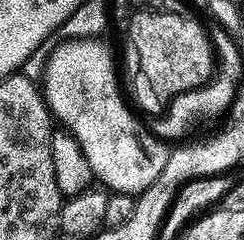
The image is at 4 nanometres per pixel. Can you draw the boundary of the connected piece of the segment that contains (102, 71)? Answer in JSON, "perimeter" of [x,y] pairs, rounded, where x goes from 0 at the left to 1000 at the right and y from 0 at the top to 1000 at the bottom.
{"perimeter":[[[418,154],[283,158],[246,171],[246,192],[193,242],[168,388],[213,496],[275,554],[299,563],[316,600],[332,600],[332,633],[348,633],[348,667],[365,667],[377,729],[402,754],[410,742],[443,796],[566,817],[594,783],[611,783],[611,767],[627,767],[627,750],[643,750],[643,733],[660,733],[660,700],[676,700],[693,608],[680,588],[639,575],[598,521],[582,525],[553,496],[557,463],[529,438],[508,379],[488,379],[488,342],[471,329],[471,242],[422,171]]]}

